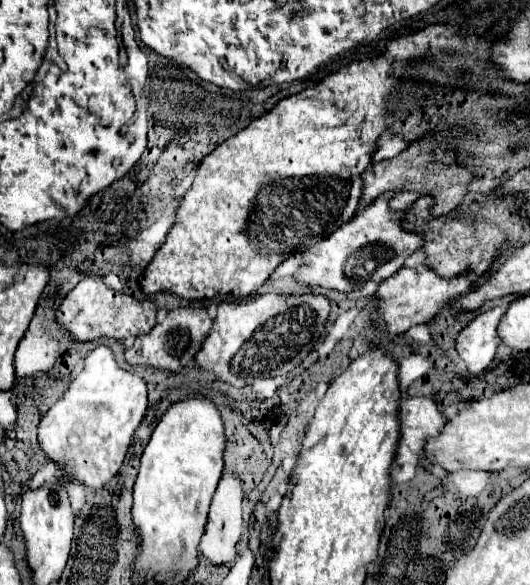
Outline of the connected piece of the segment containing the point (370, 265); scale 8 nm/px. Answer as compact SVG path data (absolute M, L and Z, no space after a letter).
M380 196L374 204L362 206L348 224L342 224L334 234L302 252L302 264L294 280L308 288L332 288L350 294L360 290L360 284L364 286L372 280L382 282L396 274L406 258L422 246L422 238L400 228L400 216L390 212L388 198Z

